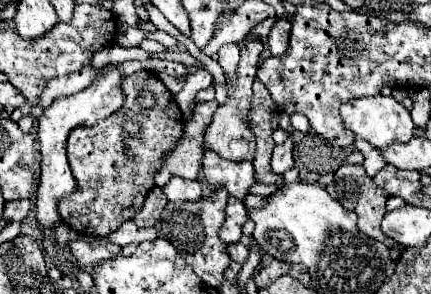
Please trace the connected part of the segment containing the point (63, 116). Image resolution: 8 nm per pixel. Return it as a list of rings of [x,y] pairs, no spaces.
[[[107,65],[107,67],[101,69],[97,79],[89,87],[85,87],[83,91],[73,93],[73,95],[57,97],[39,117],[37,141],[39,141],[39,155],[41,155],[41,173],[39,173],[39,187],[37,187],[37,193],[35,193],[35,213],[37,213],[39,223],[45,229],[43,247],[51,257],[59,255],[57,245],[51,239],[55,223],[61,223],[57,203],[63,195],[71,195],[77,187],[75,177],[73,177],[71,167],[69,167],[69,161],[67,161],[67,137],[75,127],[97,125],[97,121],[113,115],[115,111],[119,111],[123,107],[125,93],[121,89],[121,79],[123,79],[123,73],[119,69]]]

